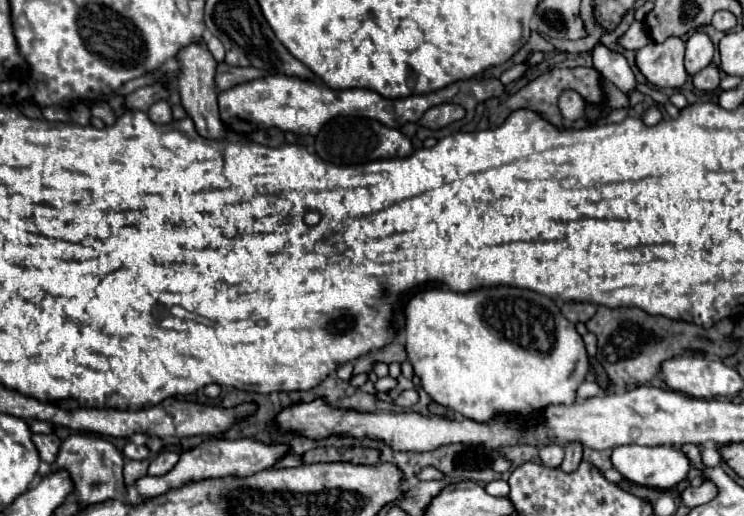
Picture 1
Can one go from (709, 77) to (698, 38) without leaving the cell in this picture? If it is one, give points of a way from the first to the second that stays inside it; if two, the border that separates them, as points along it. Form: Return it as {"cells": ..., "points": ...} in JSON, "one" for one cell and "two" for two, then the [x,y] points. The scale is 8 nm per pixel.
{"cells":"two","points":[[692,79],[695,75],[697,75],[697,73],[699,73],[699,71],[702,71],[705,67],[708,67],[709,65],[715,63]]}

